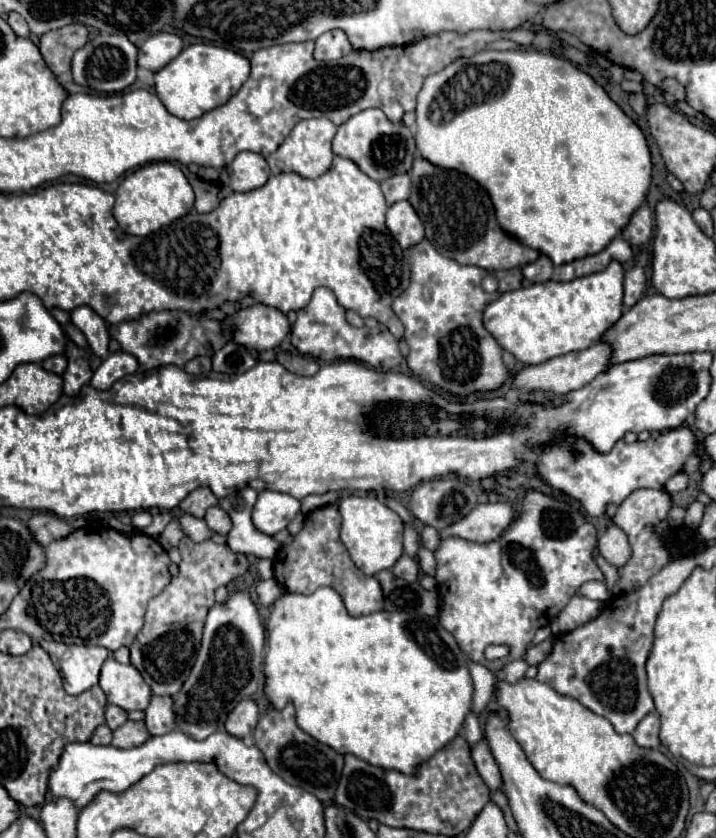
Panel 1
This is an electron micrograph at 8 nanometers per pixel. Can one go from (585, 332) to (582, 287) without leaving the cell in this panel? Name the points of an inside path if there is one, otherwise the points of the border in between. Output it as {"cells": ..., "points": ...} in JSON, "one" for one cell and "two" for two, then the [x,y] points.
{"cells":"one","points":[[580,327],[594,314]]}

